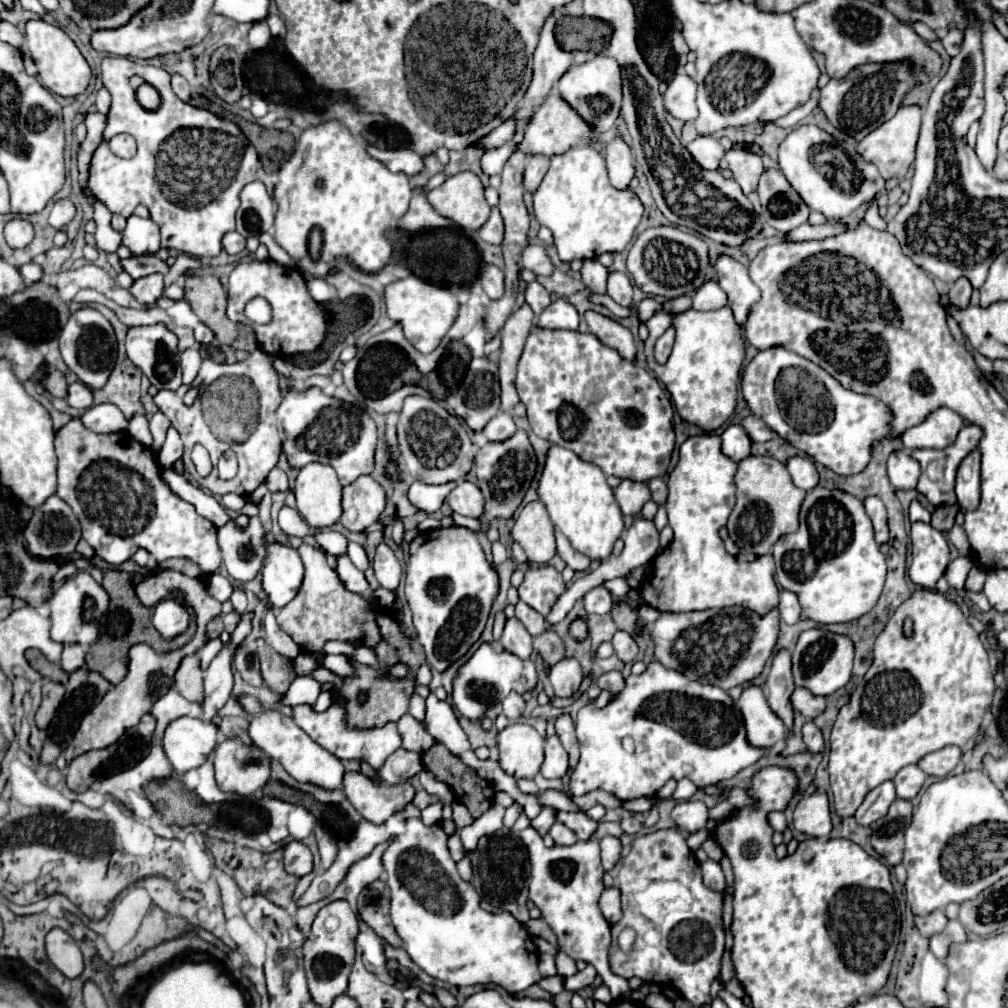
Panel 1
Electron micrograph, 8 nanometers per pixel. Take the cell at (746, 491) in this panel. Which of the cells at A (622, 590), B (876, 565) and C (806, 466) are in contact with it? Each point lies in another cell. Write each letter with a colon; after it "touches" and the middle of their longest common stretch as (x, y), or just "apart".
A: apart
B: touches (792, 531)
C: touches (793, 480)

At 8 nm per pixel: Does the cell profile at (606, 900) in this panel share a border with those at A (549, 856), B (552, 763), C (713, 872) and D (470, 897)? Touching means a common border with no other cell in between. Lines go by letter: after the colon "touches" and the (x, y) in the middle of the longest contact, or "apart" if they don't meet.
A: touches (601, 910)
B: apart
C: apart
D: apart

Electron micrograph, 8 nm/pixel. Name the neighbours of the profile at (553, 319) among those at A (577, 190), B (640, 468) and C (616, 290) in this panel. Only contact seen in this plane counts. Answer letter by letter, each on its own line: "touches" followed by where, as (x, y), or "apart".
A: apart
B: touches (556, 329)
C: apart

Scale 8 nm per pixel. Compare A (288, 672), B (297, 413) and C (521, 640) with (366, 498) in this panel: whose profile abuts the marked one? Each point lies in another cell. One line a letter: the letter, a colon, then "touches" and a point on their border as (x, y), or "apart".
A: apart
B: touches (356, 479)
C: apart

